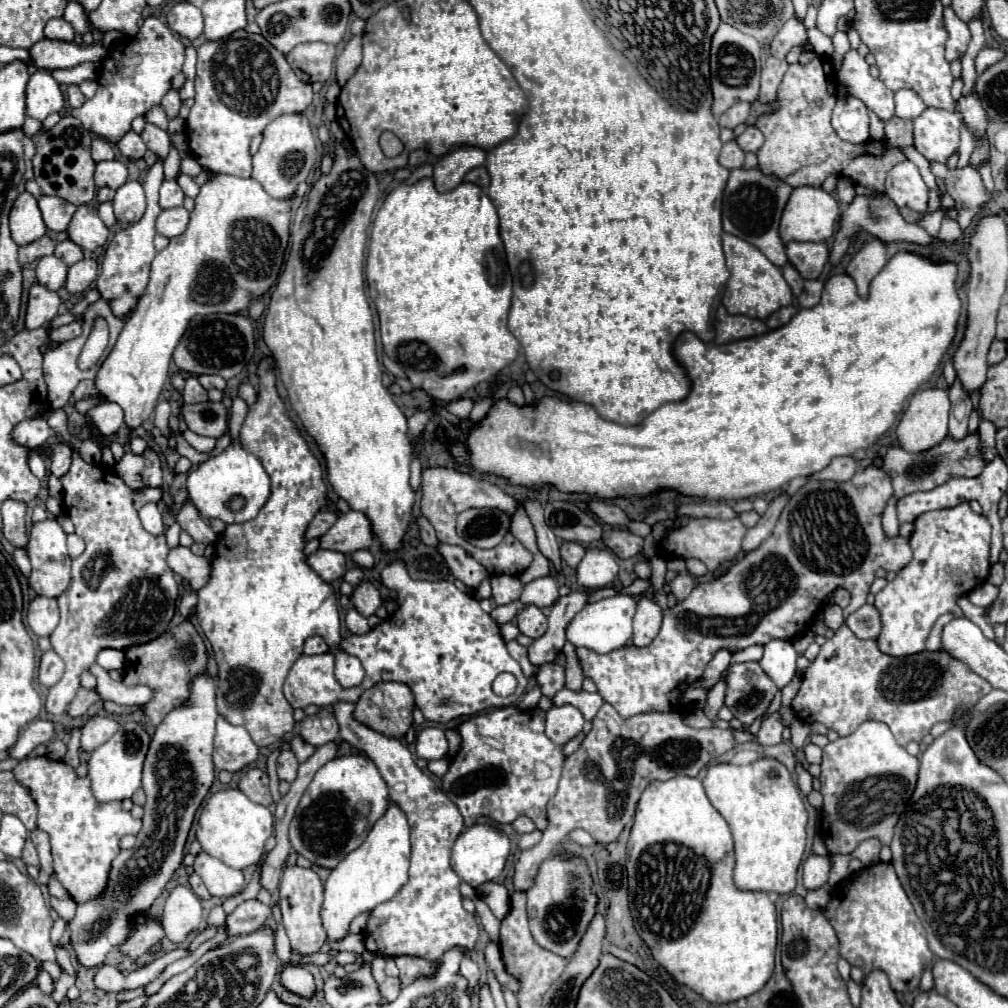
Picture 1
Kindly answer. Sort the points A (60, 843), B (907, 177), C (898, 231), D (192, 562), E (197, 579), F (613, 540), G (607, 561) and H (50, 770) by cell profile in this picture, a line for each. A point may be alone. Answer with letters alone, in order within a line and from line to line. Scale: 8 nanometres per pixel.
A H
B
C
D E
F
G

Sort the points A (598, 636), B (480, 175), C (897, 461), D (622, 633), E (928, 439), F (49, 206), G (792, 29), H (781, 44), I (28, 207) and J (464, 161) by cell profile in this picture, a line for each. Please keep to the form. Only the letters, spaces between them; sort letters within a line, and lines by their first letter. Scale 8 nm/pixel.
A D
B
C
E
F
G H
I
J

